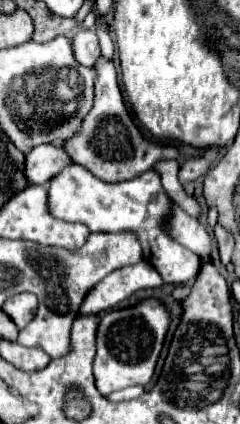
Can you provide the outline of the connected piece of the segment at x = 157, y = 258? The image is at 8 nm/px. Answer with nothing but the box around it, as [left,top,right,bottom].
[48,164,200,284]

